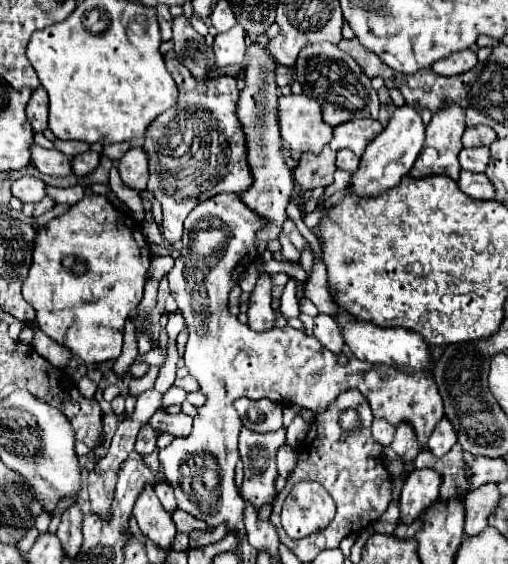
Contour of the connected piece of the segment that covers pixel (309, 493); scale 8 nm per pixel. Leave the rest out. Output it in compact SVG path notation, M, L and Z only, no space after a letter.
M315 482L295 484L281 512L281 522L291 538L303 538L321 530L335 516L335 504L323 486Z

